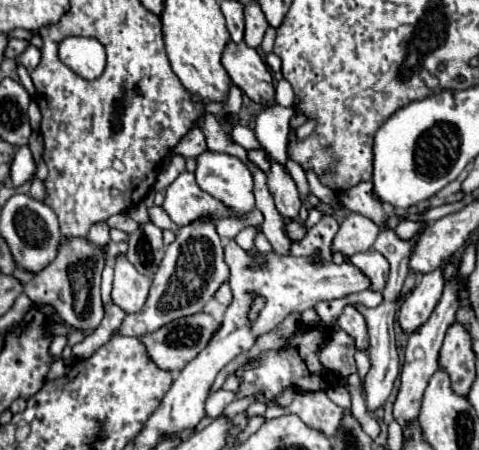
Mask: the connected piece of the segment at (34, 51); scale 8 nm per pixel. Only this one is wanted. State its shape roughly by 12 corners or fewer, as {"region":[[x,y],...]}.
{"region":[[28,45],[18,63],[32,73],[40,63],[40,49]]}

